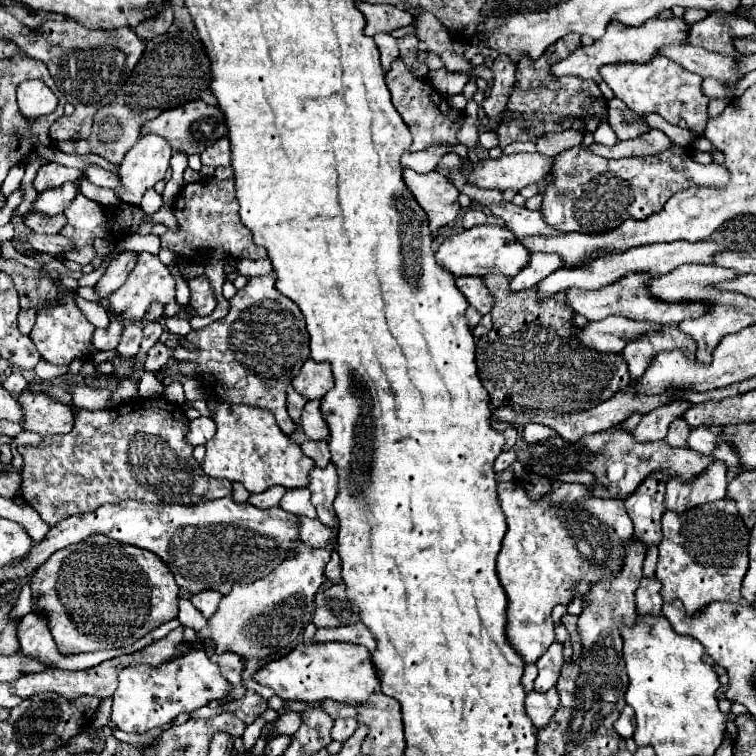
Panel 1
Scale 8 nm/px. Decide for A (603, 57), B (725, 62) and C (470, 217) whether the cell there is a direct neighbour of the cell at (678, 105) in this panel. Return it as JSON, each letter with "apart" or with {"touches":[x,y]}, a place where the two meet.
{"A":{"touches":[622,62]},"B":{"touches":[681,65]},"C":"apart"}

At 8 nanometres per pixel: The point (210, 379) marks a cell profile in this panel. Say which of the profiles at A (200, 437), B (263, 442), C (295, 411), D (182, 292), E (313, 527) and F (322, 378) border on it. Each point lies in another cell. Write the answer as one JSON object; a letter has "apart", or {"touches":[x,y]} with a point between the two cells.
{"A":"apart","B":{"touches":[258,408]},"C":{"touches":[287,408]},"D":"apart","E":"apart","F":{"touches":[300,369]}}

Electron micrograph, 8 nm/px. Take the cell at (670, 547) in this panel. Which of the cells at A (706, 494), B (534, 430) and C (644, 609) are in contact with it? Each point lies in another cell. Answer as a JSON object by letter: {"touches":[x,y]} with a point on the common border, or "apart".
{"A":{"touches":[695,505]},"B":"apart","C":{"touches":[661,587]}}

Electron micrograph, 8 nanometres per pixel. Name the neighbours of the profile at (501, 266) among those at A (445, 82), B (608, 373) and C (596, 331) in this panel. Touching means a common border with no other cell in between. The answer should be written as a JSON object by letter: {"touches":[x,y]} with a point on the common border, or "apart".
{"A":"apart","B":{"touches":[498,273]},"C":"apart"}

